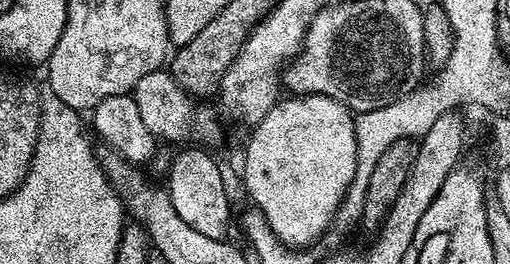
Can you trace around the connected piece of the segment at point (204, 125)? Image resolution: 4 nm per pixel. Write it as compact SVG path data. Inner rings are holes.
M160 70L153 74L145 74L141 82L133 90L137 110L145 126L160 141L183 140L179 142L207 142L219 136L219 120L210 108L210 103L197 103L196 97L190 96L171 76L170 71ZM199 104L199 105L195 105Z

